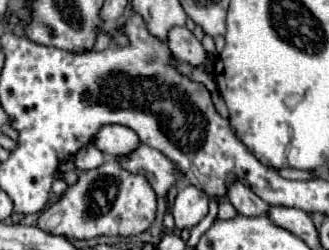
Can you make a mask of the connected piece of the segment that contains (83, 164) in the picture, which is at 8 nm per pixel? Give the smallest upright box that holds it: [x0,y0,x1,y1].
[75,144,105,172]

